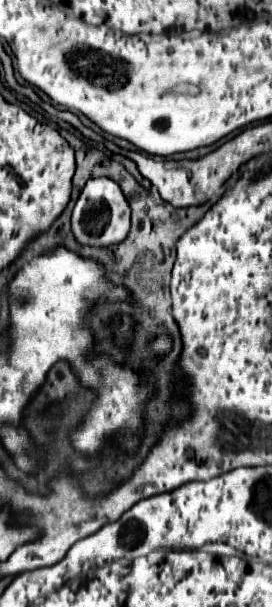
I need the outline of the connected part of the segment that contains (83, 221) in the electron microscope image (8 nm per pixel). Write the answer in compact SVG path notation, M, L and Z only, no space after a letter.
M96 177L84 185L84 189L74 205L72 233L80 245L110 247L110 245L122 243L128 237L130 219L132 219L130 205L128 205L122 189L118 187L118 183L114 183L112 179L106 179L106 177Z

